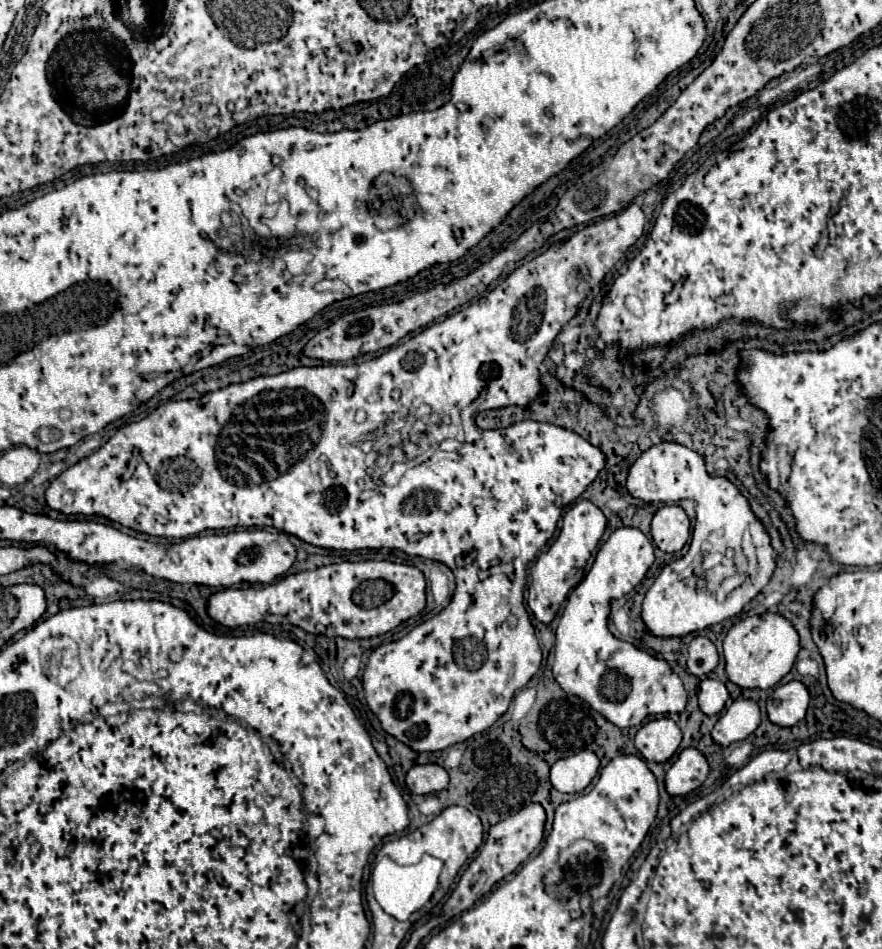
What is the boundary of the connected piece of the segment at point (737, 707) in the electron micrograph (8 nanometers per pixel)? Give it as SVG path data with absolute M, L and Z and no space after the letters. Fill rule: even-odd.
M736 698L730 704L730 708L726 708L720 714L720 720L712 730L712 738L720 746L728 746L750 736L758 728L758 724L760 724L758 704L748 698Z

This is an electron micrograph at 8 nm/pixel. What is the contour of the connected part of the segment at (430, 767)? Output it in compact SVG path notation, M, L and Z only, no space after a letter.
M414 764L406 774L406 784L414 794L434 794L448 786L448 772L438 764Z

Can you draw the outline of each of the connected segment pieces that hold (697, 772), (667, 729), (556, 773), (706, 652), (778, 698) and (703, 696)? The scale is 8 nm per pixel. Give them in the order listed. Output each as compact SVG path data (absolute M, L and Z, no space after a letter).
M684 748L672 768L666 772L666 790L672 796L682 796L696 790L708 776L710 768L702 752L696 748Z
M654 718L644 724L636 738L634 746L648 762L666 762L678 750L682 742L682 732L670 718Z
M584 750L574 756L558 760L550 768L550 782L558 792L566 794L582 792L598 774L598 768L600 768L598 756L590 750Z
M696 636L688 646L688 662L690 674L702 678L710 674L718 666L718 652L716 646L706 636Z
M792 680L788 684L780 684L768 698L768 718L778 726L794 726L804 720L808 704L810 694L802 682Z
M704 678L698 684L698 704L700 710L708 716L720 714L722 708L726 706L726 700L730 698L724 682L720 680L712 680L712 678Z

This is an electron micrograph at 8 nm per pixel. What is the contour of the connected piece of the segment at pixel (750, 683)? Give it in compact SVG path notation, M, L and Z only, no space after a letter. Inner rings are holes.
M762 614L762 618L744 618L734 624L724 638L724 660L728 680L742 688L772 688L792 670L798 650L798 632L782 614Z

